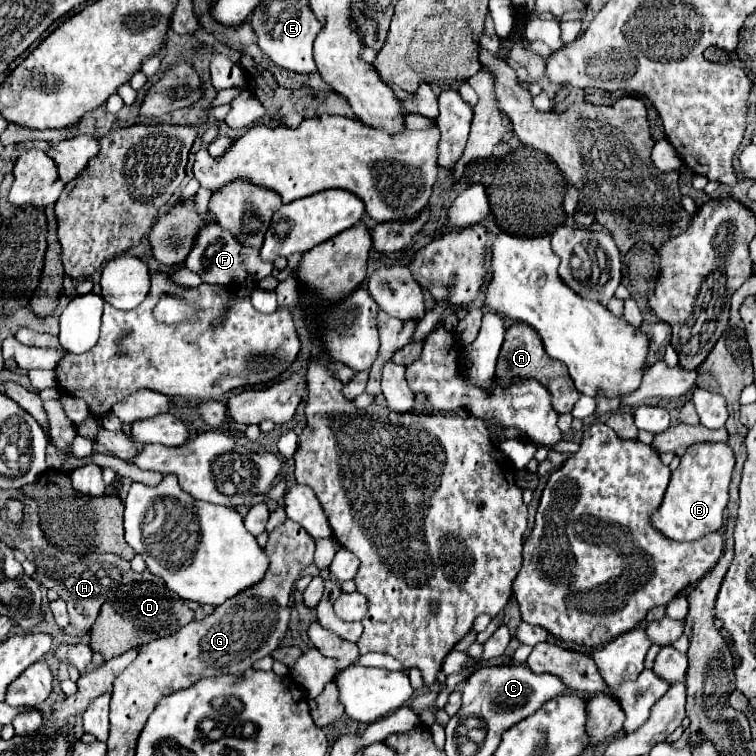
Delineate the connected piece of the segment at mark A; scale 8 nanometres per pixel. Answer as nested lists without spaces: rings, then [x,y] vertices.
[[[517,321],[507,329],[505,341],[503,341],[503,347],[501,347],[501,353],[499,353],[499,359],[497,359],[495,375],[497,375],[497,381],[503,387],[509,387],[513,379],[535,379],[535,381],[539,381],[551,393],[551,407],[557,413],[571,413],[573,405],[581,397],[577,393],[577,389],[573,385],[573,379],[569,377],[569,371],[565,369],[565,365],[557,359],[551,359],[545,353],[539,333],[523,321]]]

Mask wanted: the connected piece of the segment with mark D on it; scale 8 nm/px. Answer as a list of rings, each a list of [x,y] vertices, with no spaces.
[[[135,581],[121,585],[115,591],[115,597],[103,603],[101,613],[91,629],[89,645],[105,659],[113,659],[129,649],[137,649],[149,643],[151,639],[169,637],[193,619],[195,611],[173,591],[169,591],[161,581]]]

